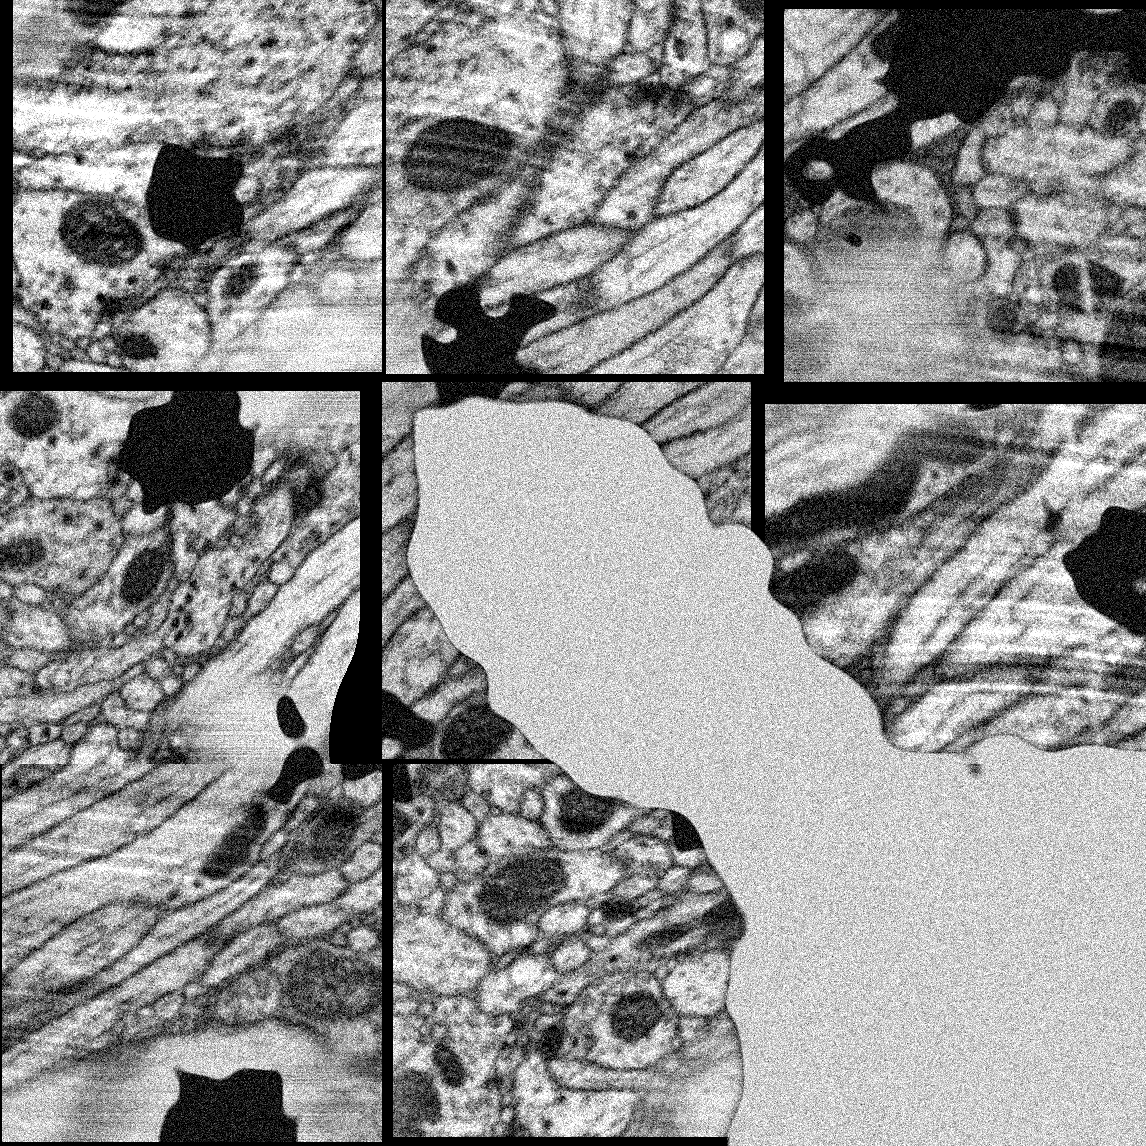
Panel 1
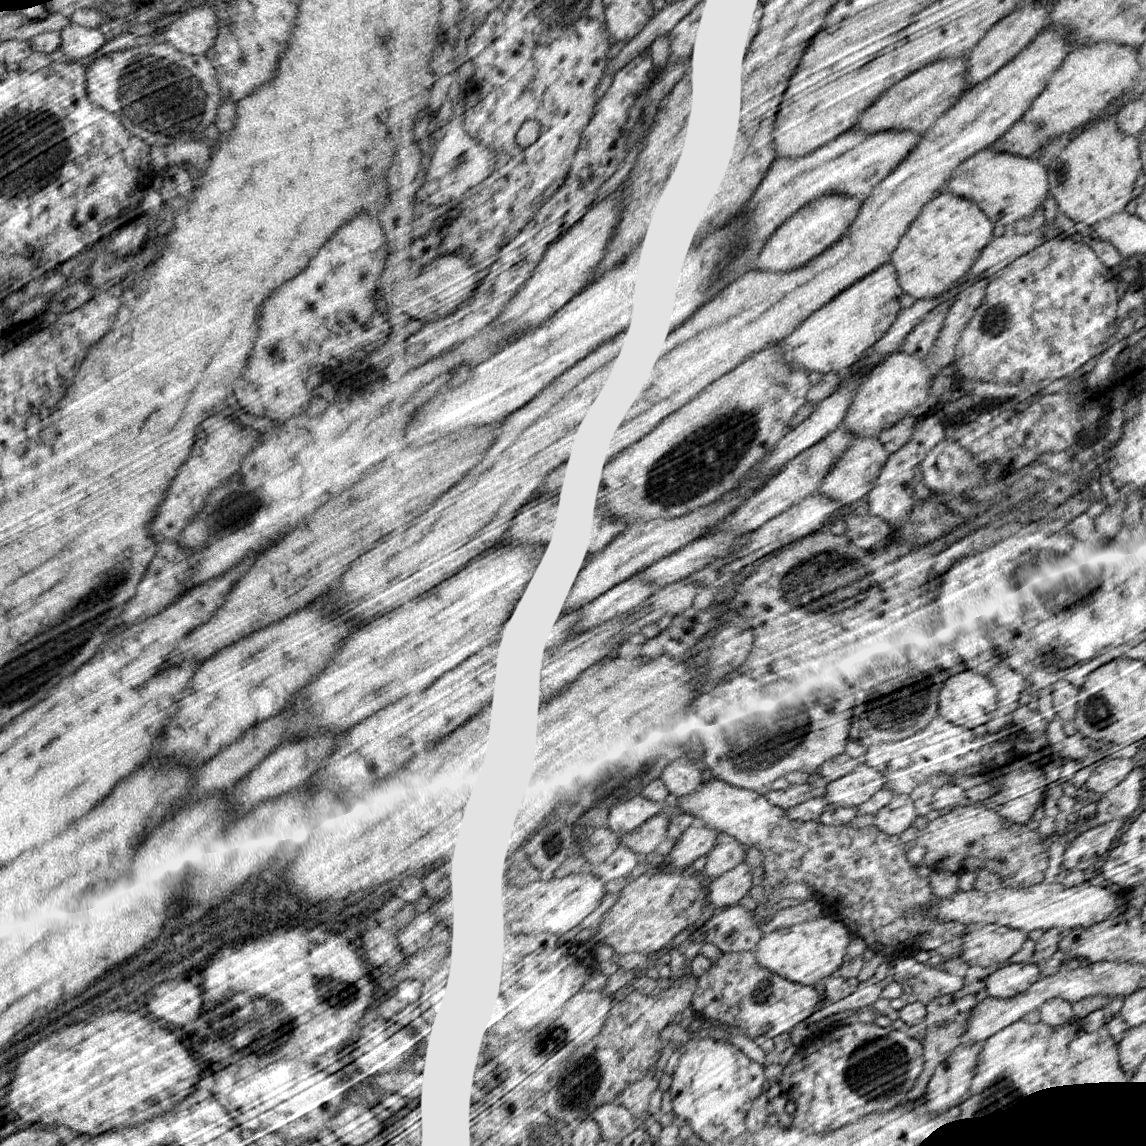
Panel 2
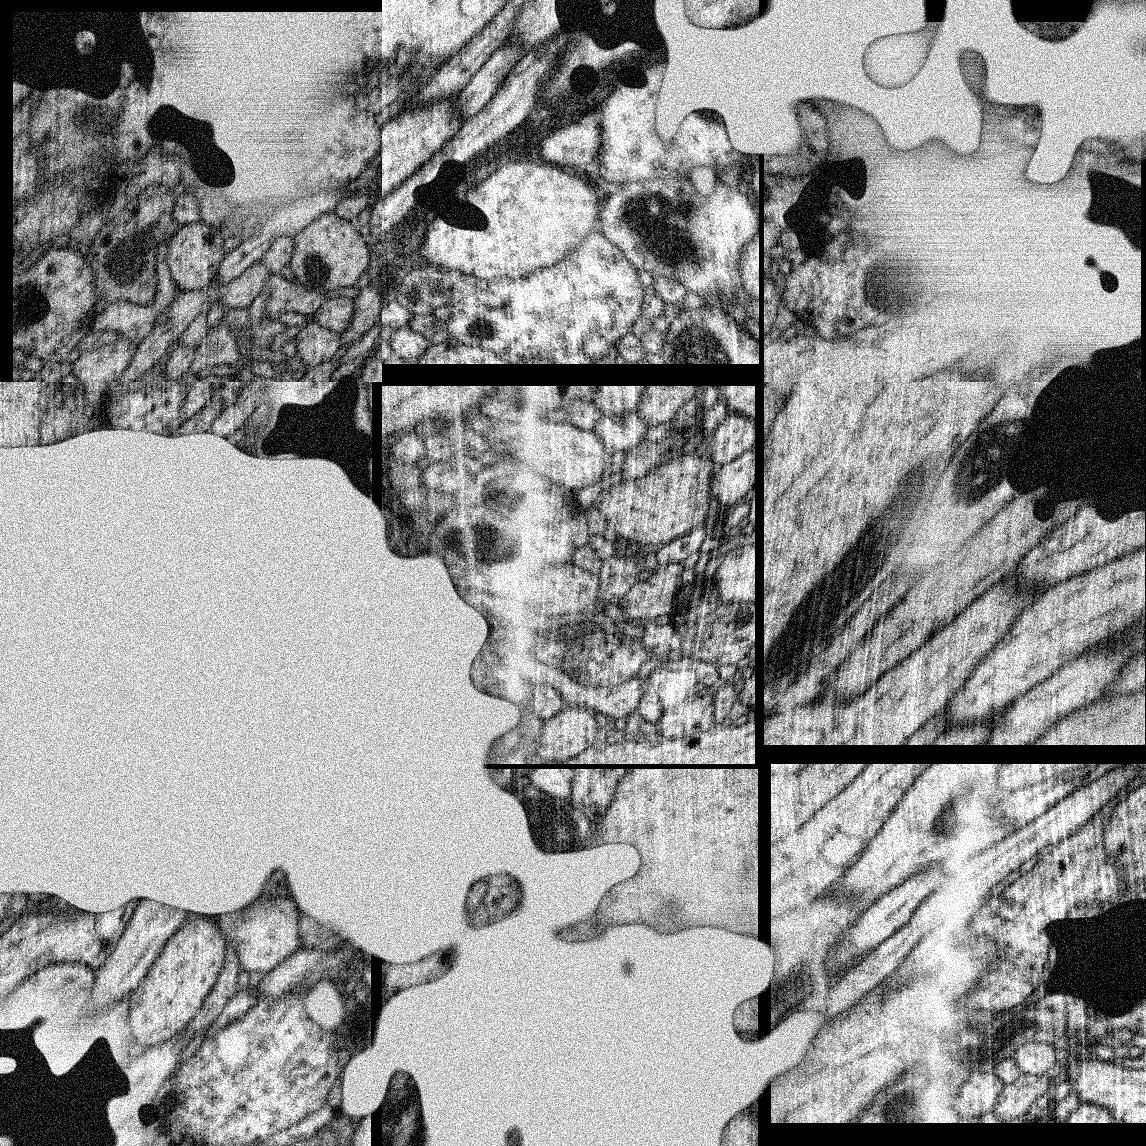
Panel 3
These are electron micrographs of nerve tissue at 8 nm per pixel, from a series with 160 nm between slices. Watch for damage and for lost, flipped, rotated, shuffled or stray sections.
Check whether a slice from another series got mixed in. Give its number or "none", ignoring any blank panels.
none

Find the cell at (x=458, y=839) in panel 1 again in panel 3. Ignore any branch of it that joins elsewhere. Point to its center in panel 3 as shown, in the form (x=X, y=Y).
(x=979, y=1096)

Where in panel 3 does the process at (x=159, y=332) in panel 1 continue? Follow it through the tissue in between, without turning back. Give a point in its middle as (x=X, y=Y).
(x=330, y=255)

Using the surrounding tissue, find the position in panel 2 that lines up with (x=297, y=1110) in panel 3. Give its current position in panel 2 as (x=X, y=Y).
(x=1072, y=357)

